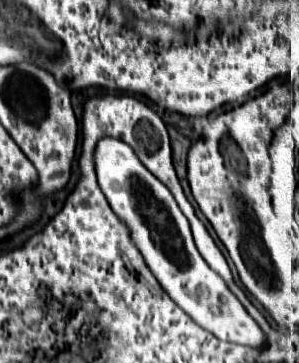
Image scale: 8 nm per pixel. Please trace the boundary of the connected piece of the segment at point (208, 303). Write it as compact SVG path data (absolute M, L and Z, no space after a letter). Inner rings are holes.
M102 139L96 147L94 161L102 193L106 195L118 219L128 227L136 249L142 253L148 269L154 273L162 289L200 327L214 333L218 339L248 347L262 347L266 335L246 313L242 303L232 295L224 279L202 259L194 245L188 219L180 211L166 185L160 183L146 167L142 167L134 151L120 139Z

